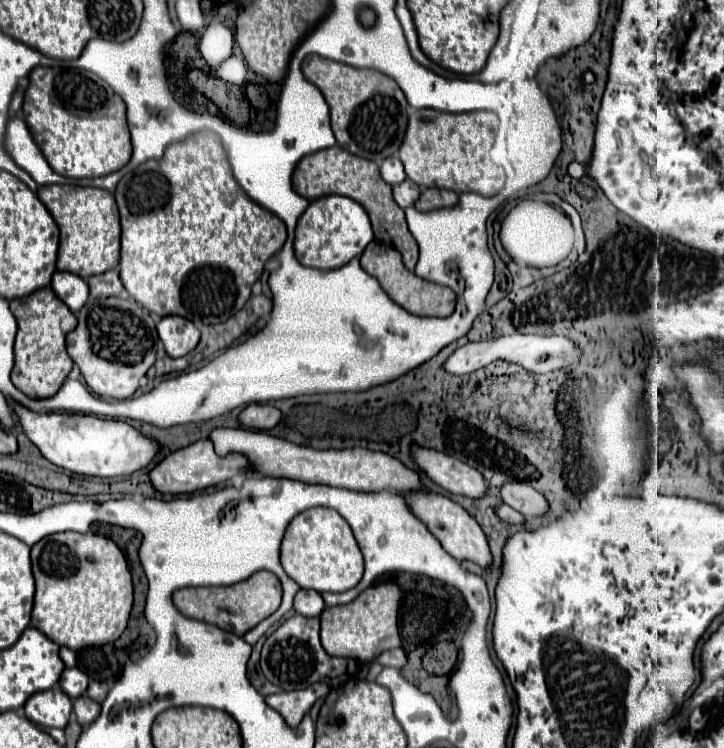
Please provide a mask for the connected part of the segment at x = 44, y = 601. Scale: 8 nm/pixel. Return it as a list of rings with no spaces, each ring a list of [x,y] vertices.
[[[72,531],[48,535],[32,547],[32,571],[36,579],[36,597],[30,625],[42,631],[48,639],[78,651],[84,647],[100,647],[112,643],[124,633],[132,611],[134,587],[126,557],[112,539],[94,533]]]

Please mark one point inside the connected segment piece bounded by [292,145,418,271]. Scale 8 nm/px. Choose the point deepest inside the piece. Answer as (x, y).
(333, 171)

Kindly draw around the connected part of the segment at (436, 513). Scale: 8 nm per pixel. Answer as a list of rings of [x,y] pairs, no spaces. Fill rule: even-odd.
[[[414,491],[406,499],[408,499],[408,505],[414,511],[414,515],[420,517],[430,527],[430,531],[440,539],[442,547],[450,555],[454,555],[458,561],[470,559],[470,561],[478,563],[482,569],[488,569],[492,565],[492,553],[490,553],[484,531],[458,503],[450,501],[448,497],[444,497],[440,493],[430,493],[430,491]]]

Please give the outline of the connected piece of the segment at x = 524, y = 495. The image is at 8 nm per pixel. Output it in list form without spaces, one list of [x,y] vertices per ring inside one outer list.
[[[508,483],[502,487],[502,499],[516,511],[526,517],[544,517],[550,511],[550,505],[544,495],[526,483]]]

